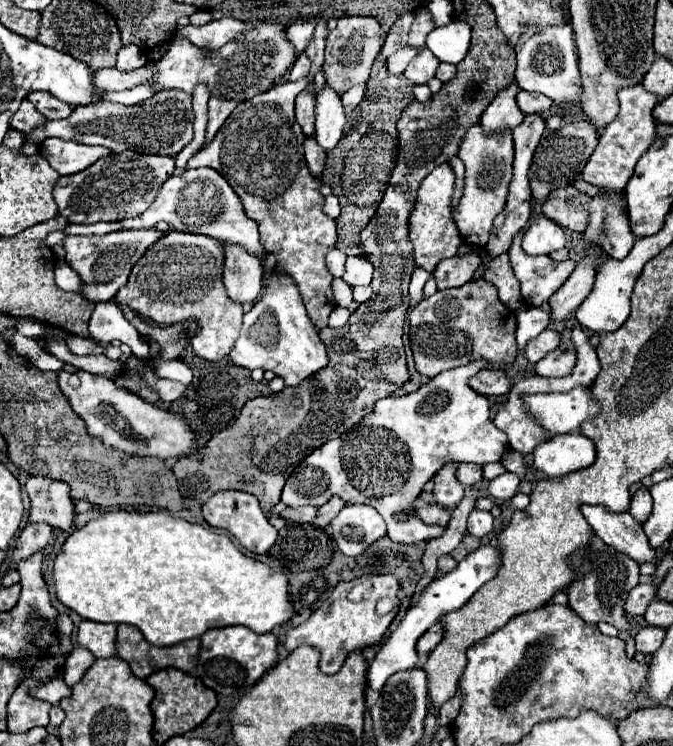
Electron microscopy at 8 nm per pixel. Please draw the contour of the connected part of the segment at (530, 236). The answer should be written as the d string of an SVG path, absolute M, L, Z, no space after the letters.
M549 217L535 219L523 237L523 249L529 255L543 255L543 253L549 255L551 251L565 247L565 243L567 243L565 229L561 229L561 225L557 225Z

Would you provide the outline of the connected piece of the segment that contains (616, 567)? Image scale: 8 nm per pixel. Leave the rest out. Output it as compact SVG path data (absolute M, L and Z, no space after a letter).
M593 537L591 541L591 551L587 553L589 561L593 563L593 571L577 581L573 581L567 589L569 595L569 607L587 623L609 623L613 627L617 627L619 631L631 631L631 623L625 617L625 599L629 589L633 589L639 583L639 565L625 557L623 553L617 553L615 549L609 549L609 545L605 545L599 537Z

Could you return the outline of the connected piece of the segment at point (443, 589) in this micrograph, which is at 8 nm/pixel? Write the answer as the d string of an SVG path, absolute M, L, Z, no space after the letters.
M483 545L483 547L479 547L475 553L469 553L469 555L457 565L457 569L453 569L453 571L447 573L447 575L443 575L441 579L435 579L435 581L423 591L423 595L419 597L419 601L405 613L405 617L403 617L403 621L397 625L397 629L383 641L379 653L375 655L373 663L371 663L369 669L367 669L367 687L373 689L373 691L381 691L383 685L387 683L387 679L389 679L393 673L413 669L413 667L417 665L415 641L417 641L433 623L437 623L441 615L463 607L463 605L471 599L471 595L473 595L485 581L489 581L489 579L495 575L499 563L501 563L501 559L499 559L497 547L493 547L493 545Z

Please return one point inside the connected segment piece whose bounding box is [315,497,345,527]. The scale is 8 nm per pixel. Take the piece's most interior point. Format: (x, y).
(326, 512)

